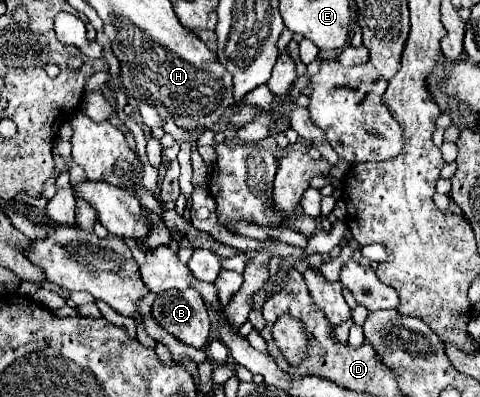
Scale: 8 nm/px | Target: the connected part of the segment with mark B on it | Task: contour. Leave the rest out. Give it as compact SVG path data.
M187 288L185 292L167 290L157 294L151 312L157 324L183 344L205 348L211 320L207 306L195 288Z

